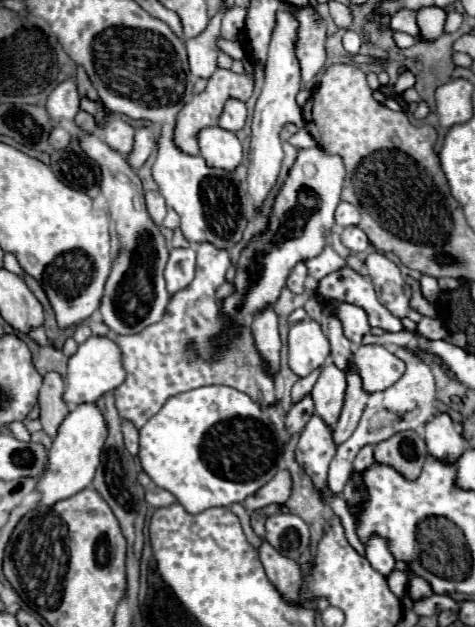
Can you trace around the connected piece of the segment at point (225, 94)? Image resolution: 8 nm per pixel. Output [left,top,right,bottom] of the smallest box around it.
[174,66,254,156]

